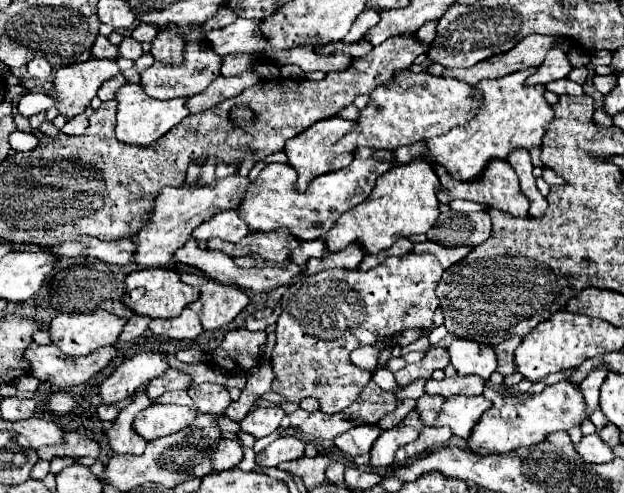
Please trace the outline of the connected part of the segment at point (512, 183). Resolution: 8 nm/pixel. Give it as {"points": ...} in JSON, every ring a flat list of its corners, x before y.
{"points":[[493,160,483,176,479,180,473,180,473,182,457,182,453,180,445,168,441,166,435,166,435,174,439,176,439,190,437,190,437,198,443,202,443,204,449,204,451,200,455,198,463,198,463,200,473,200,473,202,479,202,479,204,485,204,487,208,495,208,495,210,501,210,501,212,507,212,515,218,527,218,529,216,529,200,523,196,521,188,519,188,519,180,517,180,517,174,513,172,511,164,507,162,501,162,501,160]]}

